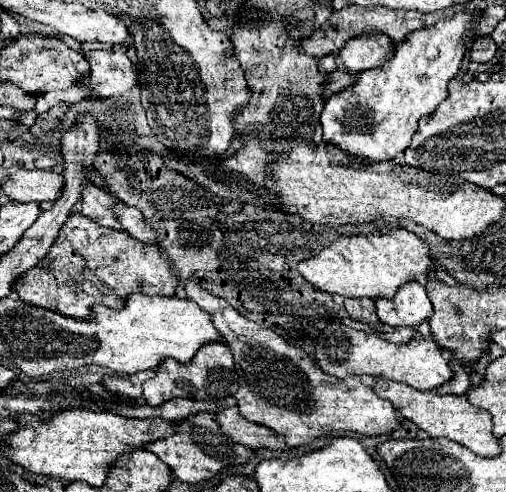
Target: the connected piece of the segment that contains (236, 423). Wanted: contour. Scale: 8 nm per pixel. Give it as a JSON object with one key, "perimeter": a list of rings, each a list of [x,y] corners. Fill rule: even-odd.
{"perimeter":[[[225,407],[221,411],[215,413],[215,423],[219,425],[219,429],[233,439],[235,443],[241,443],[245,447],[267,447],[267,449],[287,449],[285,439],[271,431],[265,425],[259,423],[249,423],[245,417],[237,415],[237,407]]]}

